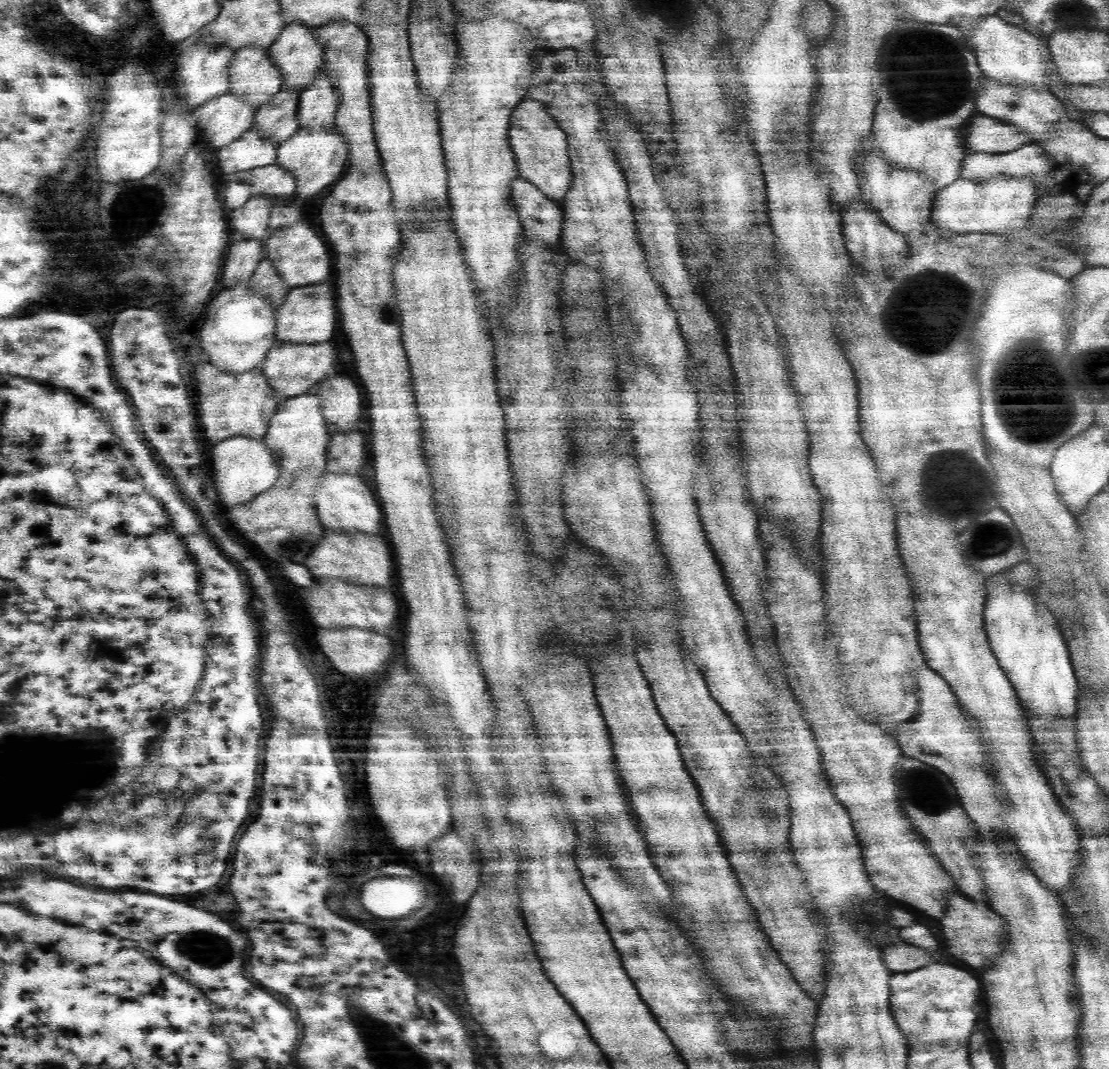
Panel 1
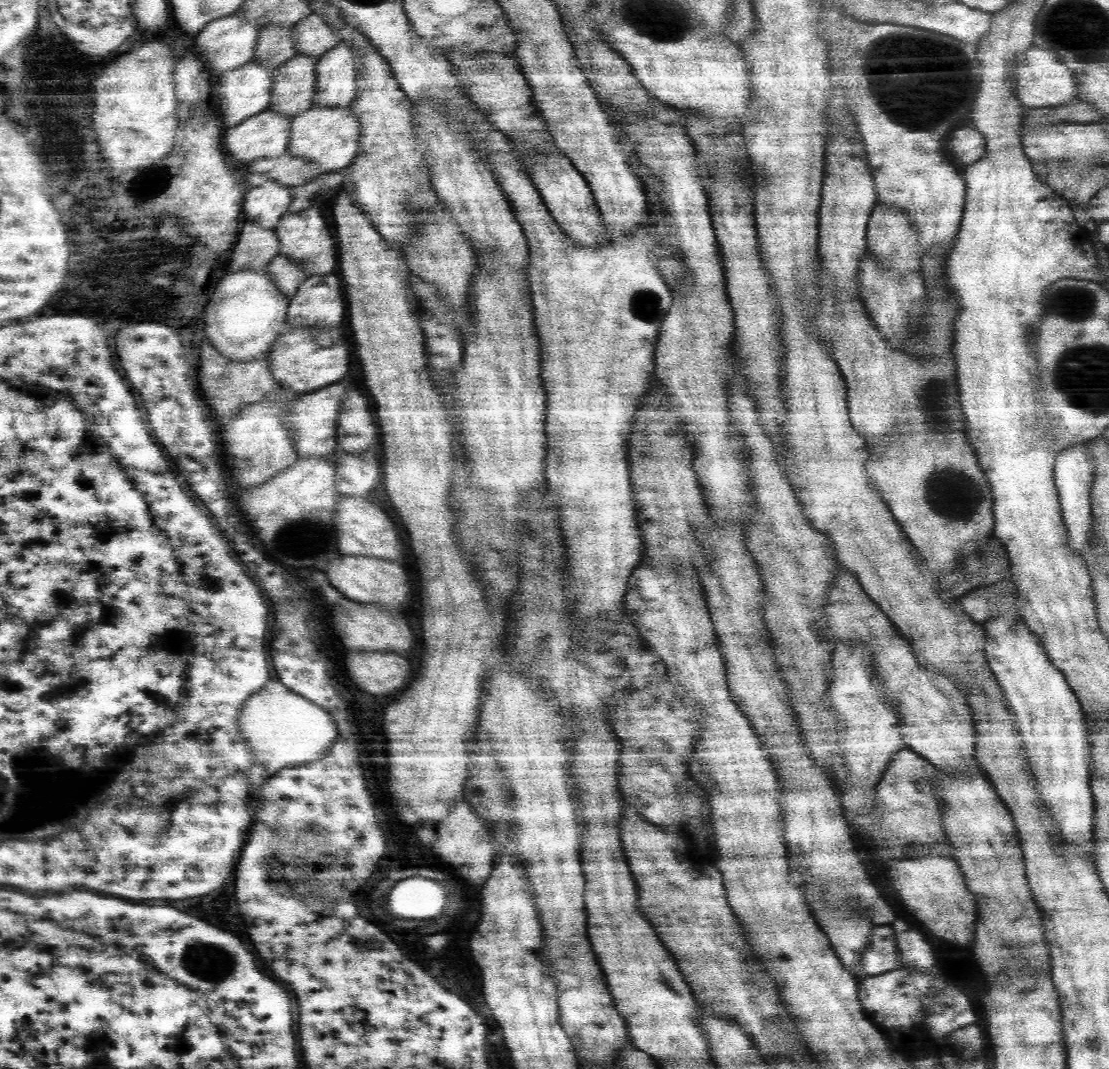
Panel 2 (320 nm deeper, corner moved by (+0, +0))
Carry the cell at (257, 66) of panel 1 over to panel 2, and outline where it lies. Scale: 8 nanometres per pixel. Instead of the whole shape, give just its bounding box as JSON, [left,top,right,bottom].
[252,25,297,70]

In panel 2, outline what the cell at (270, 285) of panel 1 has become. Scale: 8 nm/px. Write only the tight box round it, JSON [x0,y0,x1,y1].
[270,254,308,298]

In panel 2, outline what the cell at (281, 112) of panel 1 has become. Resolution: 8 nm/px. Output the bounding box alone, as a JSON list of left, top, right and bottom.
[269,54,317,117]

